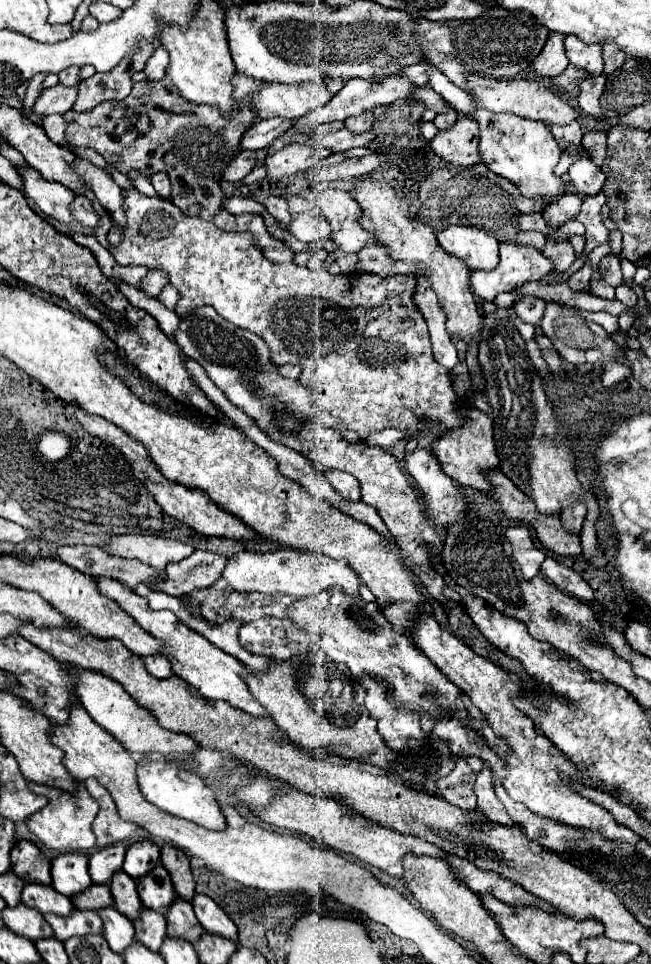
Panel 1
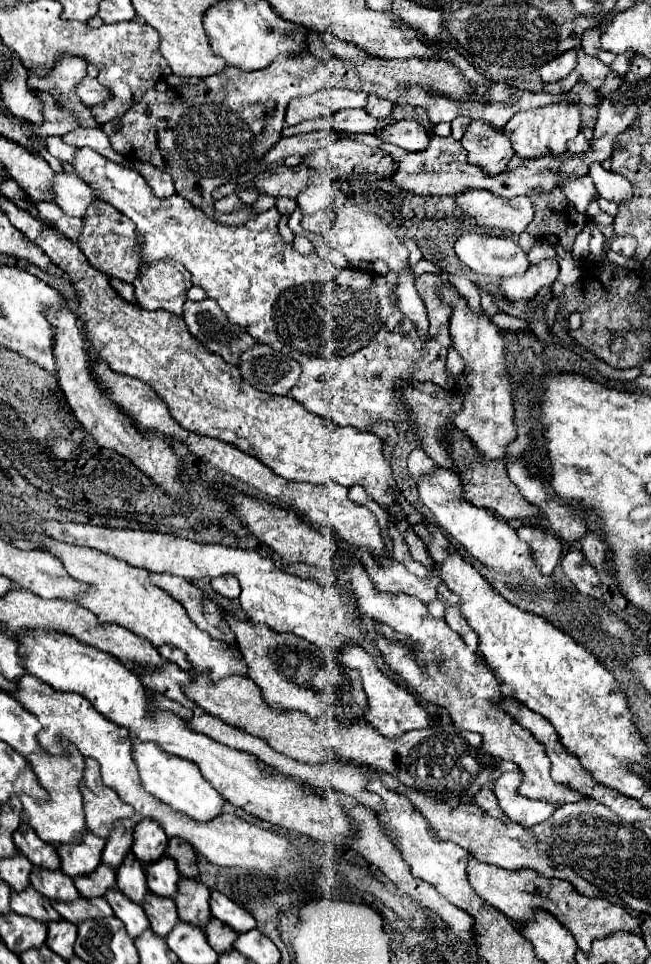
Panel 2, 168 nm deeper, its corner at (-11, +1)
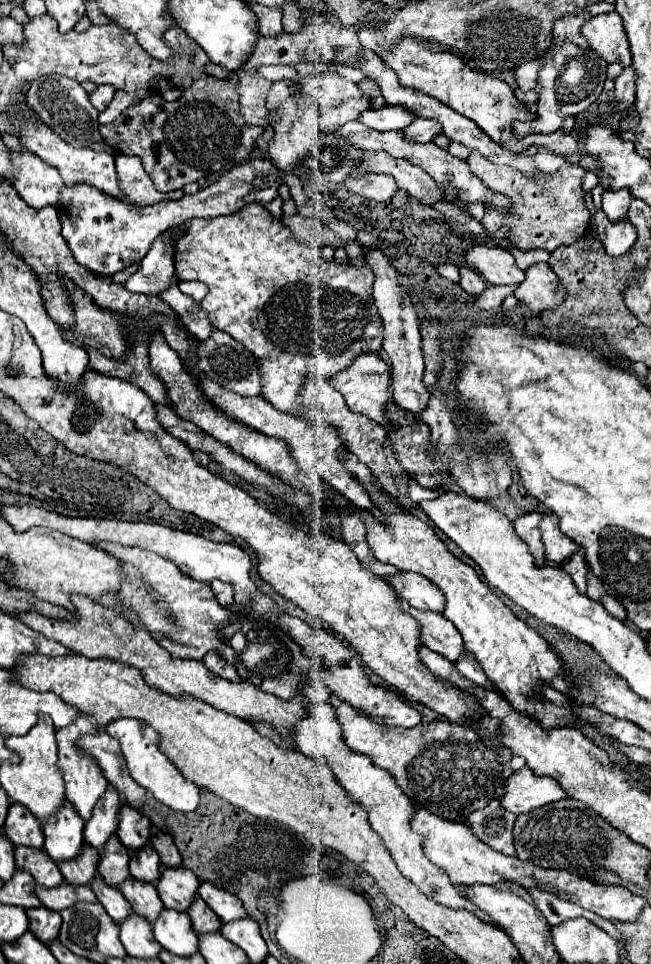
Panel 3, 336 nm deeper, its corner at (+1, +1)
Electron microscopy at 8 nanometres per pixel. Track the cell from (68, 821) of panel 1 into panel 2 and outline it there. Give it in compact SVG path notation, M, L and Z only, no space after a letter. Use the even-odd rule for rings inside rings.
M66 744L68 754L66 759L62 755L30 755L30 765L38 777L38 783L48 791L46 803L34 803L32 799L20 799L24 805L24 815L30 827L36 831L40 839L44 839L50 845L64 845L64 843L82 843L86 833L84 823L84 803L80 793L80 781L84 775L84 759L73 745Z

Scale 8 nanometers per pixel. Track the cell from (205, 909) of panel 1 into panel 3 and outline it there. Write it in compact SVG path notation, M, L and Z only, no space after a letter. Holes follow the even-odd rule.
M200 883L198 895L222 919L222 923L228 923L228 921L236 921L236 919L246 917L246 909L244 909L242 901L236 895L224 891L220 887L216 887L214 883Z

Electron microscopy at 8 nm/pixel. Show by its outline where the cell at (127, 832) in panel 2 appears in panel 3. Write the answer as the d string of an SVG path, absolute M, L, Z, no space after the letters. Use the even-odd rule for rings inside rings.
M108 785L102 799L98 799L98 803L94 805L92 817L84 825L84 841L100 851L106 839L118 827L118 811L120 811L120 795L112 785Z

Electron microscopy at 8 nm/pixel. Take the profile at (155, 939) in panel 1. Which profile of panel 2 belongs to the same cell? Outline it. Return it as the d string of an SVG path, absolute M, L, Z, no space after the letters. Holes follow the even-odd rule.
M148 893L142 907L150 921L150 929L158 937L166 937L176 927L178 915L176 915L176 905L172 899L158 899L158 895Z

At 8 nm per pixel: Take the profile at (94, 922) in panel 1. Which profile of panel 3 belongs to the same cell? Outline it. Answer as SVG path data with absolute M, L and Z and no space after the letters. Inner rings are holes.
M66 881L54 889L46 889L42 885L36 885L36 895L42 901L42 905L52 911L62 911L66 907L72 907L78 901L96 901L96 895L90 887L86 887L86 885L74 887Z

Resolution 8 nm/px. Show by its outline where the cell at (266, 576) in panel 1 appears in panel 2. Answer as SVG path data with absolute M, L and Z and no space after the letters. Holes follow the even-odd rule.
M368 551L362 553L360 563L364 565L368 577L374 581L376 591L390 593L390 595L406 593L406 595L418 597L424 603L436 599L436 587L440 585L440 577L436 577L436 575L418 579L402 563L390 563L386 567L378 567L378 563L374 561L374 557Z

